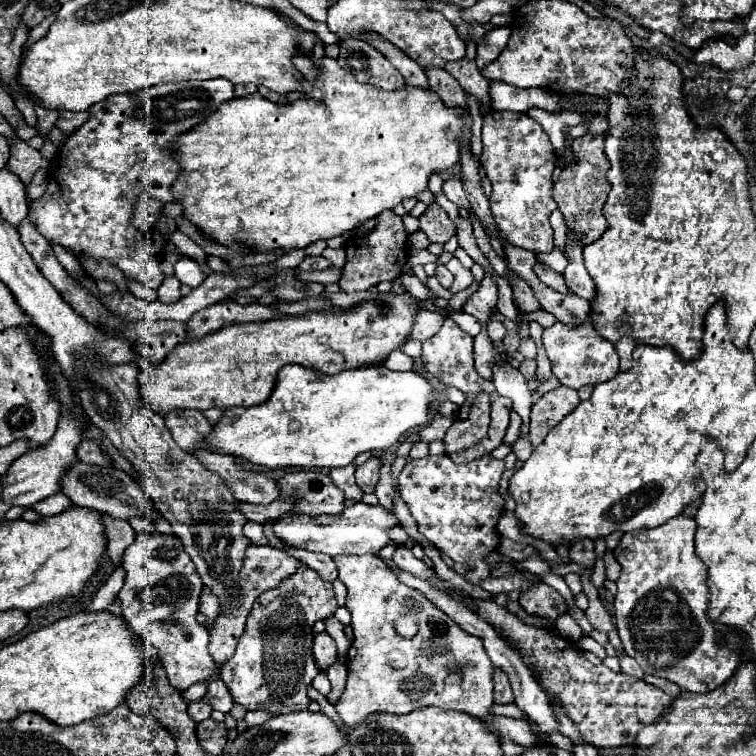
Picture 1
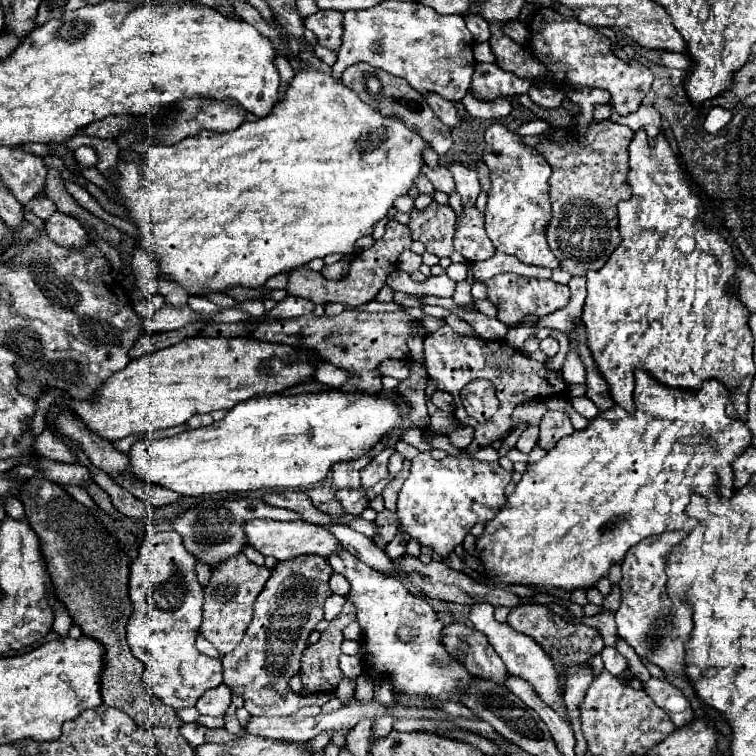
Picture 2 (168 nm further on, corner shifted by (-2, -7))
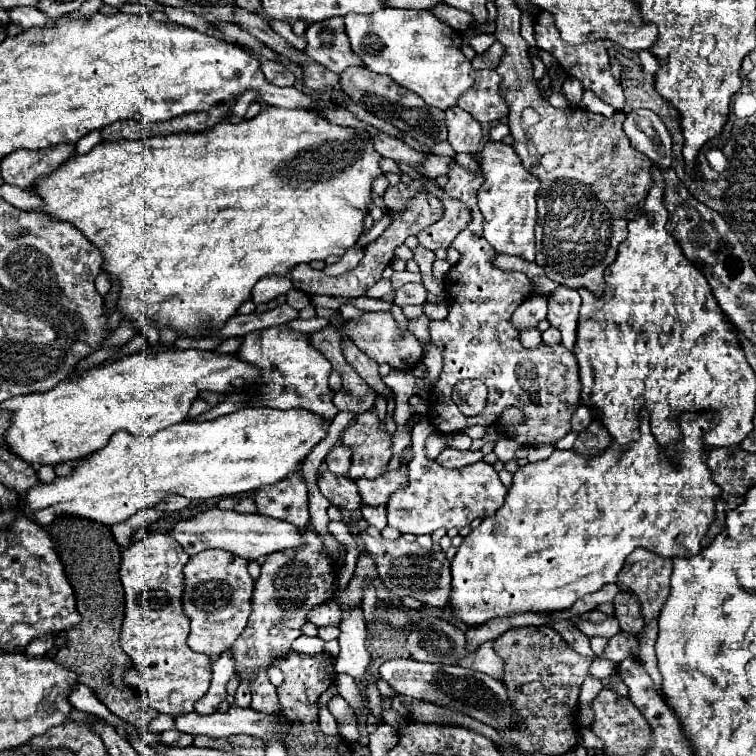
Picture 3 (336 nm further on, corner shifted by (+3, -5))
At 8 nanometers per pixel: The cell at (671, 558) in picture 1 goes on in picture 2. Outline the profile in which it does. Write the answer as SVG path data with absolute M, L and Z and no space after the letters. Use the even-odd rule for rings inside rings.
M664 532L650 536L636 546L632 546L622 562L622 580L620 580L620 610L616 612L618 636L622 636L640 658L656 664L662 670L672 670L684 676L684 644L692 632L692 614L688 606L680 610L674 608L666 592L666 556L672 546L676 546L686 532Z

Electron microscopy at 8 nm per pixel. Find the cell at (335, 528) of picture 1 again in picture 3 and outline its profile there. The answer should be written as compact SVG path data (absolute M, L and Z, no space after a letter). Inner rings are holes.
M207 510L203 514L197 514L189 520L175 522L171 528L171 536L183 546L183 550L193 558L203 550L209 548L223 548L229 550L241 558L257 560L259 556L267 556L279 550L297 548L303 544L303 536L297 526L275 520L263 514L241 514L241 512L223 512L223 510Z

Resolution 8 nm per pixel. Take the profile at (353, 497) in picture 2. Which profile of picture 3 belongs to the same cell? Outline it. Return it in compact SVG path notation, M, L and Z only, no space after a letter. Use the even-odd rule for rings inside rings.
M399 468L395 472L387 472L375 480L355 480L357 488L359 488L359 496L363 504L369 506L379 506L379 504L387 504L389 496L399 490L403 484L407 482L407 470Z

